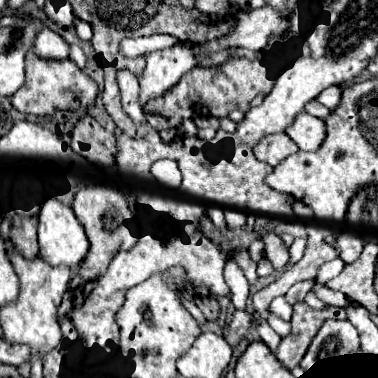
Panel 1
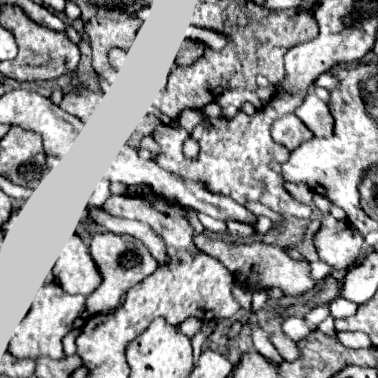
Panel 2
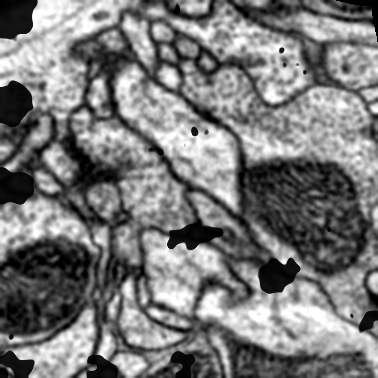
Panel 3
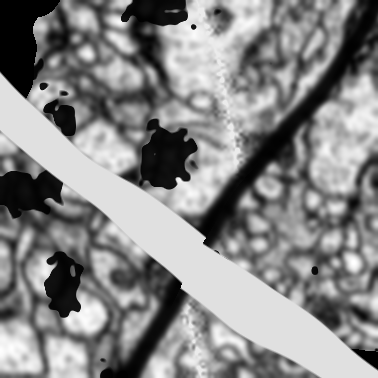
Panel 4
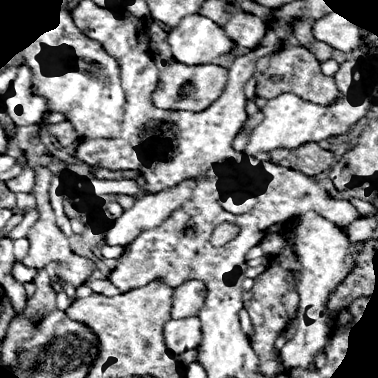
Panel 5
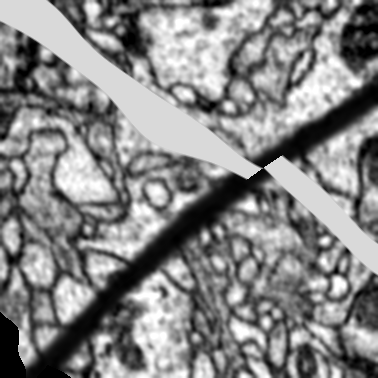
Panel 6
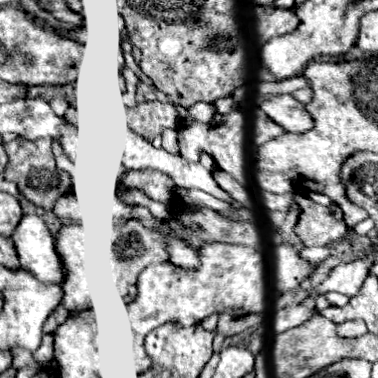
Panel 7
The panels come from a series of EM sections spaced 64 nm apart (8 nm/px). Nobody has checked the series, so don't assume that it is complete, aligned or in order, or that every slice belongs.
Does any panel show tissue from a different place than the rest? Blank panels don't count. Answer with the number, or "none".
3

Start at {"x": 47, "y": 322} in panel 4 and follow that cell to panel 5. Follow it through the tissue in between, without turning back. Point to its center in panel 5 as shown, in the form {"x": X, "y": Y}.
{"x": 213, "y": 8}

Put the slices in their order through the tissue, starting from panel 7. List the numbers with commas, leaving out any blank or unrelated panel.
7, 2, 1, 5, 6, 4

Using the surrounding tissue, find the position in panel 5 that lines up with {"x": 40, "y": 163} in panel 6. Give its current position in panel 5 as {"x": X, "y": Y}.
{"x": 321, "y": 87}

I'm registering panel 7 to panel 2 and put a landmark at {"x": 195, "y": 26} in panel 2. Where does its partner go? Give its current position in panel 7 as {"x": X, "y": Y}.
{"x": 219, "y": 16}

